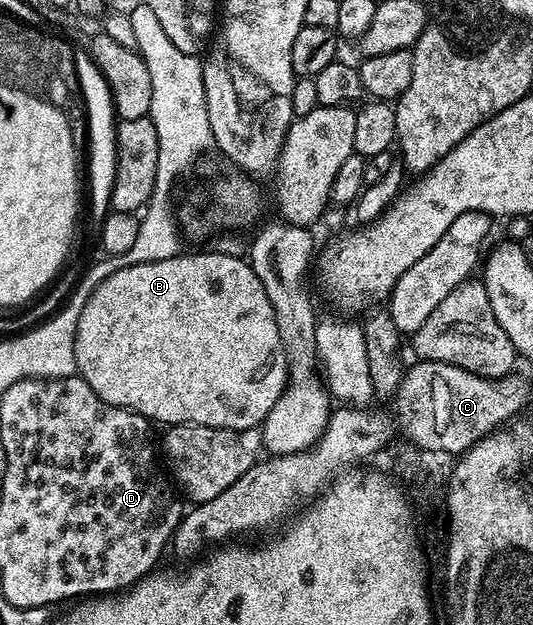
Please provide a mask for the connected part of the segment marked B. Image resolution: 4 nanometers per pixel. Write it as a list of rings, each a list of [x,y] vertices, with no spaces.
[[[183,251],[173,259],[161,259],[157,263],[126,265],[113,271],[113,275],[106,277],[89,295],[81,311],[81,319],[77,319],[75,368],[78,376],[82,377],[85,383],[89,383],[89,387],[93,387],[93,391],[105,403],[122,409],[131,409],[152,423],[160,421],[163,427],[200,425],[214,429],[253,429],[262,426],[269,411],[273,411],[273,403],[281,399],[289,376],[287,356],[283,350],[281,335],[277,331],[273,303],[269,303],[269,295],[265,295],[265,287],[261,287],[261,279],[257,279],[250,264],[242,256],[234,257],[218,251],[212,251],[212,253]]]

